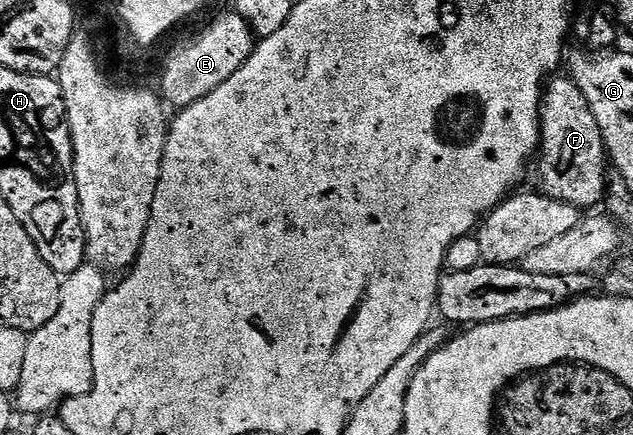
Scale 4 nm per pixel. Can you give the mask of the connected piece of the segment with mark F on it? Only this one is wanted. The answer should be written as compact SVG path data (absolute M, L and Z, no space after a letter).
M556 76L545 85L541 106L541 148L537 153L539 161L539 181L542 192L554 201L564 201L575 205L580 211L591 211L595 204L604 200L609 184L609 158L603 146L601 127L597 127L597 119L593 119L593 111L570 76Z

